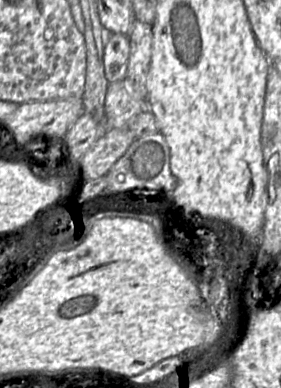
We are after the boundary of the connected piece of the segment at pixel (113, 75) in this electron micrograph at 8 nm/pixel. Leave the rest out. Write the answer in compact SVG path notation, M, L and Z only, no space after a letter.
M109 34L104 46L104 69L109 83L118 82L126 78L130 42L127 35Z

